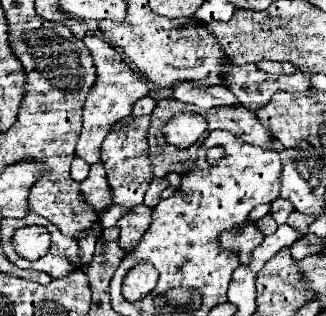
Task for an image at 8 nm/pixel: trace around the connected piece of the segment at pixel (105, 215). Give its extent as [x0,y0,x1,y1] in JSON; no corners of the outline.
[98,205,128,228]

